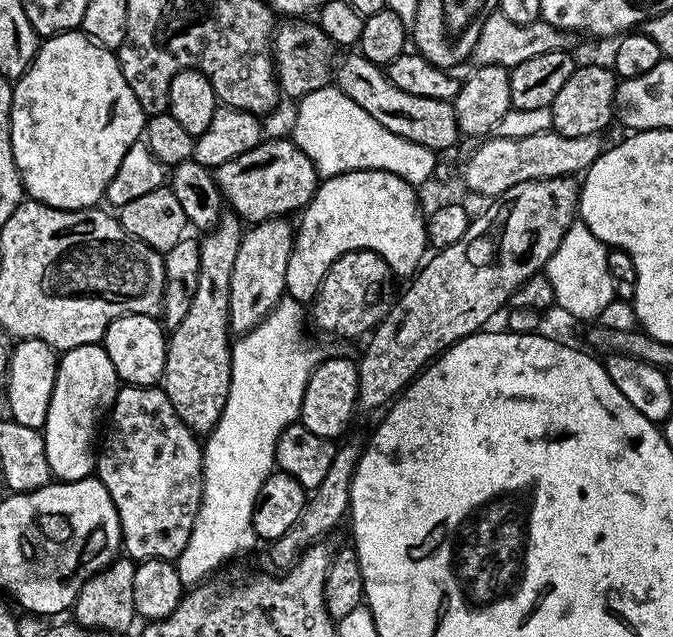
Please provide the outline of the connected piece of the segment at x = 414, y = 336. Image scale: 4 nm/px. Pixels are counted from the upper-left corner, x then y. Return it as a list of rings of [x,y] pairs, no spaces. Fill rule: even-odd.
[[[571,176],[518,182],[518,186],[510,186],[510,190],[495,197],[489,204],[492,205],[481,216],[473,215],[469,219],[466,234],[462,234],[454,246],[446,246],[432,254],[436,256],[427,257],[423,267],[411,277],[412,285],[397,300],[395,297],[391,301],[388,313],[367,337],[368,345],[364,348],[364,357],[358,360],[356,370],[356,406],[361,413],[391,405],[441,352],[462,338],[481,331],[487,325],[484,323],[511,301],[514,290],[518,290],[526,278],[537,275],[547,265],[554,250],[558,250],[566,230],[577,219],[580,189]]]

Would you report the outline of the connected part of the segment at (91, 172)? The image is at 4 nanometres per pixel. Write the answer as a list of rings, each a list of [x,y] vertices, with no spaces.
[[[80,30],[59,32],[57,36],[47,37],[37,47],[36,59],[24,71],[23,76],[15,81],[12,89],[12,149],[14,150],[14,162],[18,166],[20,177],[24,183],[25,193],[33,200],[42,202],[51,208],[62,208],[65,212],[79,208],[97,207],[105,199],[110,186],[110,178],[114,178],[114,170],[118,170],[126,150],[130,150],[130,146],[141,139],[145,123],[146,114],[142,110],[142,106],[138,106],[138,98],[134,98],[134,90],[130,90],[120,69],[117,53],[113,49],[103,48],[101,44],[96,44]]]

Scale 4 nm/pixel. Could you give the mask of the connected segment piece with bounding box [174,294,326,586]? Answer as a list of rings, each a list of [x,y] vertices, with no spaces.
[[[285,294],[250,331],[243,333],[233,343],[230,394],[226,398],[222,418],[218,418],[211,432],[207,433],[206,443],[202,448],[204,493],[200,499],[200,509],[196,515],[194,530],[190,534],[190,542],[186,542],[186,550],[182,550],[180,557],[174,561],[178,578],[185,586],[195,586],[207,581],[211,577],[208,575],[215,568],[222,567],[231,556],[236,556],[239,552],[246,551],[252,543],[257,543],[258,537],[252,531],[252,515],[256,499],[262,490],[262,482],[274,471],[276,443],[286,426],[299,421],[302,398],[306,394],[312,371],[326,359],[326,352],[320,348],[312,348],[311,342],[304,337],[304,320],[306,324],[305,305]]]

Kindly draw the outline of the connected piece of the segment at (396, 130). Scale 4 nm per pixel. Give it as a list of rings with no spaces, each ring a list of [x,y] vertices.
[[[344,54],[341,60],[339,57],[338,63],[335,65],[335,86],[340,88],[342,94],[346,94],[351,101],[366,110],[371,118],[390,130],[390,133],[396,134],[399,138],[408,139],[412,143],[418,143],[419,146],[428,147],[430,151],[437,154],[443,153],[443,148],[454,147],[456,139],[461,139],[462,133],[456,121],[456,109],[449,101],[438,98],[418,98],[418,94],[406,94],[406,90],[398,90],[398,86],[394,86],[394,82],[390,82],[387,71],[381,65],[370,62],[365,56],[359,54],[348,55],[352,54]]]

